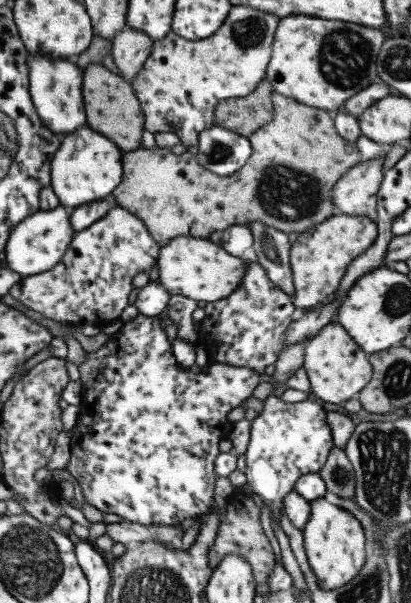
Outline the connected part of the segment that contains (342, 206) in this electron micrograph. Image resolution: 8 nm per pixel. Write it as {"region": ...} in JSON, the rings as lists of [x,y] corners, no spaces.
{"region":[[[374,158],[357,162],[347,170],[331,191],[335,207],[346,215],[370,217],[375,222],[375,195],[382,180],[382,164],[382,158]]]}

